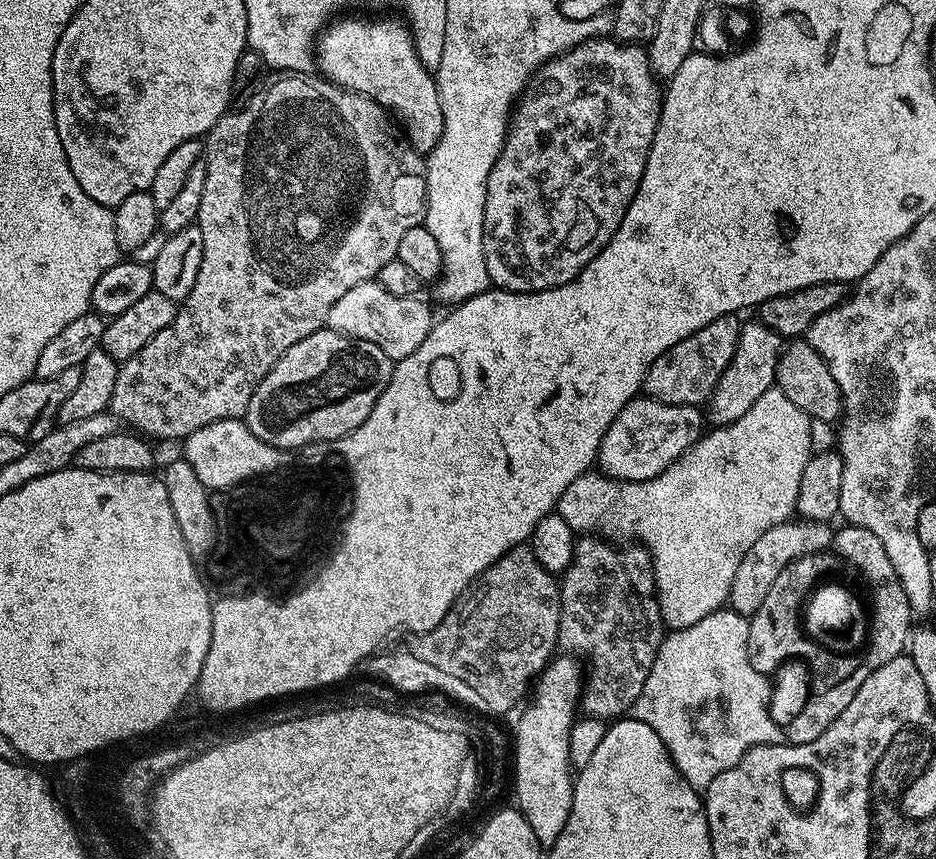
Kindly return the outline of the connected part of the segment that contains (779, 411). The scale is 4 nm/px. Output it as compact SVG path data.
M774 386L770 390L766 390L766 394L762 394L762 398L758 398L758 402L754 402L754 406L750 406L750 410L746 410L746 414L742 414L742 418L705 431L704 435L700 437L700 441L690 451L682 454L682 458L675 460L670 467L662 470L662 474L658 474L654 478L633 482L631 480L613 480L596 470L583 472L581 476L574 478L574 482L570 482L570 486L566 486L562 498L558 498L554 509L555 515L561 516L566 522L566 526L570 526L572 531L577 534L595 534L609 542L643 544L652 556L656 596L659 598L660 613L663 616L665 627L671 631L690 627L706 618L710 613L721 609L727 603L734 574L737 573L738 565L745 557L746 550L750 550L750 546L754 546L754 542L758 542L758 538L762 538L762 534L766 534L766 530L770 530L770 526L778 526L783 520L793 519L798 502L798 486L802 483L802 470L806 470L806 462L814 454L812 427L814 427L812 417L802 410L798 410L798 406L794 406L794 402L790 402L790 398L786 398L786 394L782 394L782 390Z

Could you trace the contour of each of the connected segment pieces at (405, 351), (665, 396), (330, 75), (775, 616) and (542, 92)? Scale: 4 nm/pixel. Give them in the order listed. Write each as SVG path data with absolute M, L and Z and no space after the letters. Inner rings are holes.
M367 280L354 286L354 290L346 290L346 294L330 306L326 324L336 332L353 336L355 340L374 342L378 350L386 353L393 362L399 362L414 354L414 350L426 342L426 334L430 334L432 329L434 315L428 309L427 302L420 299L419 295L390 294L382 290L375 280Z
M739 315L719 316L714 322L706 322L702 330L694 330L690 338L682 338L670 350L666 350L648 367L644 375L643 395L661 400L663 404L695 404L703 405L718 386L718 378L730 366L730 358L734 358L734 350L740 337Z
M344 14L333 19L321 31L314 49L314 64L323 79L333 81L339 88L349 88L378 102L398 121L403 135L412 149L421 154L432 151L438 138L442 138L442 106L438 102L435 75L421 62L412 41L412 29L403 19L376 16L371 20L364 14Z
M835 551L815 552L806 554L802 558L794 558L782 574L770 586L766 593L766 598L762 601L762 606L749 619L749 660L754 666L754 670L765 674L772 674L776 669L789 660L803 661L811 666L817 672L824 672L828 668L829 657L825 649L821 648L816 641L809 638L808 633L804 631L802 623L802 609L809 596L816 591L821 582L829 578L836 578L841 572L843 579L852 582L857 579L858 573L851 564L840 559Z
M597 38L586 40L583 44L575 44L569 52L563 52L560 56L547 60L536 69L536 75L528 81L528 87L524 89L512 109L508 137L504 139L502 150L486 182L482 250L486 258L486 270L495 287L505 288L507 292L545 292L557 288L580 275L580 271L608 245L610 238L618 230L634 194L640 189L642 174L646 170L646 158L654 142L662 103L662 88L656 83L658 80L648 61L647 51L640 44L626 44L615 38Z

